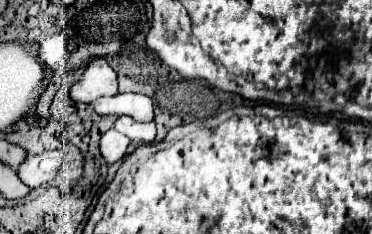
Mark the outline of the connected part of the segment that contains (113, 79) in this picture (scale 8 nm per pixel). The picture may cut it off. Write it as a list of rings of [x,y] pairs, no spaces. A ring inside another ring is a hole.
[[[95,58],[85,68],[83,76],[71,86],[71,98],[75,102],[91,104],[99,96],[117,94],[117,74],[105,58]]]

